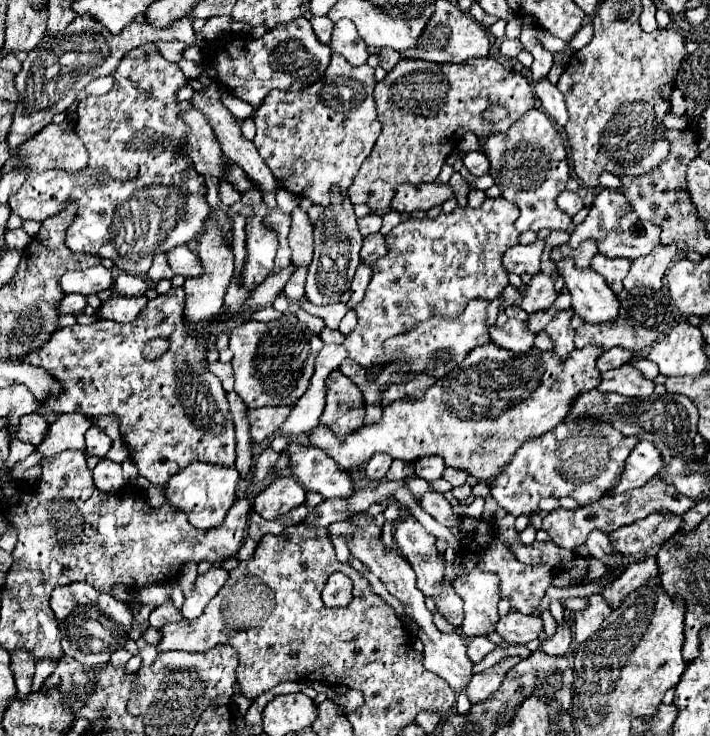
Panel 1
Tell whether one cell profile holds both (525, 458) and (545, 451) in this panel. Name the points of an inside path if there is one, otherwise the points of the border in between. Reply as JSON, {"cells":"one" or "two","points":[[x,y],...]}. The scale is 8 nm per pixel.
{"cells":"one","points":[[532,450]]}

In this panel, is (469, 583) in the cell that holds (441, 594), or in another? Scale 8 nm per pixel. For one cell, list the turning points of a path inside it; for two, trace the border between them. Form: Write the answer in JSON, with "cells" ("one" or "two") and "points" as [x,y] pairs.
{"cells":"two","points":[[452,584],[453,587],[456,589],[457,595],[461,597],[463,604],[464,618],[462,620],[462,625],[459,630]]}

